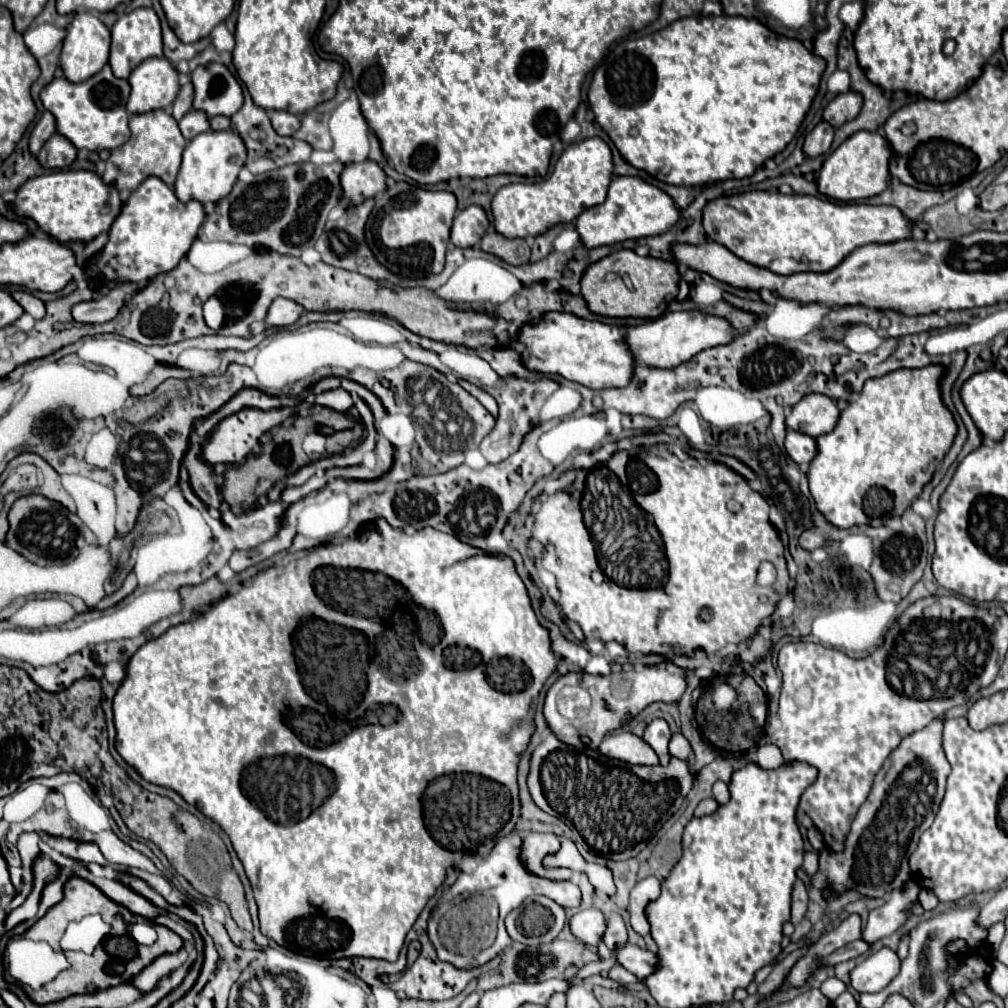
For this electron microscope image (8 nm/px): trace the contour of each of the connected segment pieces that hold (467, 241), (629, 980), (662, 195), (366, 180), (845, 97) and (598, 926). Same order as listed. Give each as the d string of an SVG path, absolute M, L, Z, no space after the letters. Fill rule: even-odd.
M471 204L455 216L451 228L451 242L459 248L471 248L485 234L487 226L489 226L489 218L485 210L477 204Z
M613 966L613 968L609 970L609 978L611 978L611 980L615 980L615 982L619 982L619 984L633 984L633 982L641 982L635 974L631 974L629 970L623 970L621 966Z
M615 176L607 200L599 206L587 208L577 220L575 228L587 248L597 248L603 244L615 244L629 238L645 238L665 234L679 218L679 210L673 198L661 188L645 182L639 176Z
M373 160L355 162L347 166L341 174L343 198L347 198L351 204L359 204L367 198L373 198L375 194L387 188L385 180L387 180L387 174L377 162Z
M853 90L843 92L827 104L823 118L831 122L831 126L841 126L843 122L849 122L859 114L861 104L863 104L863 96L859 92L853 92Z
M597 908L581 910L569 918L569 928L573 936L591 946L597 946L601 942L603 926L605 926L605 916Z

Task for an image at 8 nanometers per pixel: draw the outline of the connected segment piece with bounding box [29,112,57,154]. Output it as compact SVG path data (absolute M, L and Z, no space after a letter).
M45 112L41 116L41 120L35 124L31 138L29 138L29 150L31 154L37 154L41 150L41 146L55 134L57 124L55 124L55 116L51 112Z

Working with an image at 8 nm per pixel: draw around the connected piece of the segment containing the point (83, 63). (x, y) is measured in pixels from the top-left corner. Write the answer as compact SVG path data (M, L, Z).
M77 12L73 22L67 26L67 36L63 40L61 50L61 68L65 78L71 82L83 82L97 74L109 60L109 44L111 44L109 28L91 12Z

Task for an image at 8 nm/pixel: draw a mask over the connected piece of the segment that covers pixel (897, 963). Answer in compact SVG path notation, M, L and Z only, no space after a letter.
M881 948L867 956L861 964L857 964L851 970L851 986L863 994L863 992L879 992L883 990L901 968L901 960L895 950Z

